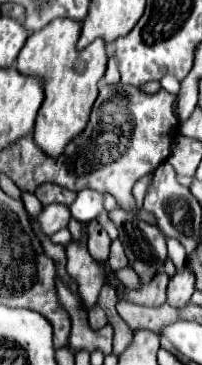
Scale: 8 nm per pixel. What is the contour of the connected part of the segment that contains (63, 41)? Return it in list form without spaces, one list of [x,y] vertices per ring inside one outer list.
[[[55,19],[45,25],[41,31],[29,35],[21,55],[17,57],[17,71],[37,77],[43,81],[43,105],[37,115],[33,139],[37,147],[49,157],[61,157],[65,147],[73,137],[81,135],[89,123],[91,107],[97,99],[97,83],[107,67],[105,43],[101,39],[87,45],[83,51],[75,49],[79,39],[81,23],[73,23],[71,19]]]

